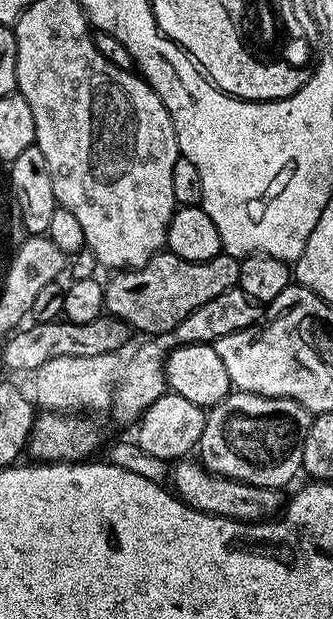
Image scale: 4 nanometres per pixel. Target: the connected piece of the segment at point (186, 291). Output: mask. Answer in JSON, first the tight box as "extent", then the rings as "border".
{"extent":[105,252,240,336],"border":[[[160,252],[155,254],[143,266],[138,266],[135,270],[124,270],[110,275],[111,279],[105,282],[105,307],[106,313],[112,318],[120,318],[123,323],[131,327],[132,331],[139,330],[143,336],[154,336],[156,334],[170,334],[185,316],[197,312],[201,304],[209,304],[209,300],[214,300],[221,296],[221,292],[229,292],[236,289],[239,284],[239,264],[240,259],[219,254],[213,260],[204,262],[194,262],[193,260],[181,260],[181,256],[170,252]]]}

